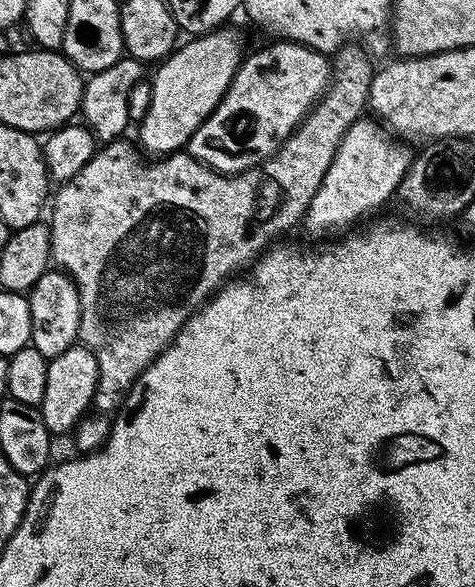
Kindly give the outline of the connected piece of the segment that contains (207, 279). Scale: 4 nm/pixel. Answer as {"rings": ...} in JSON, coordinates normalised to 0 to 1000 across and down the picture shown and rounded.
{"rings":[[[733,75],[714,80],[701,94],[701,118],[688,155],[657,181],[636,211],[600,237],[587,257],[571,269],[556,273],[545,283],[512,290],[503,296],[467,296],[465,291],[434,283],[429,276],[415,274],[406,264],[392,259],[347,262],[324,273],[309,273],[318,276],[293,276],[295,257],[282,247],[276,250],[267,239],[244,239],[211,247],[187,273],[187,279],[179,279],[179,286],[171,286],[171,293],[162,293],[162,300],[131,312],[114,325],[112,342],[103,351],[103,365],[107,358],[107,371],[103,370],[107,438],[114,451],[152,474],[166,499],[171,552],[166,554],[164,581],[181,589],[187,600],[196,600],[208,635],[196,687],[202,700],[240,702],[248,698],[259,683],[267,680],[267,670],[276,666],[284,649],[305,634],[305,627],[314,627],[333,603],[377,571],[377,562],[389,552],[389,545],[398,545],[404,535],[429,514],[438,513],[444,503],[480,475],[518,462],[556,426],[564,424],[581,409],[594,407],[598,404],[594,399],[602,392],[613,392],[619,385],[627,387],[636,380],[638,368],[644,365],[667,320],[676,320],[676,307],[684,307],[684,293],[693,293],[693,279],[701,279],[701,266],[709,259],[726,225],[735,225],[739,213],[752,203],[766,199],[768,189],[775,186],[781,170],[781,138],[792,123],[792,114],[781,112],[781,104],[785,104],[783,94],[762,77]]]}

